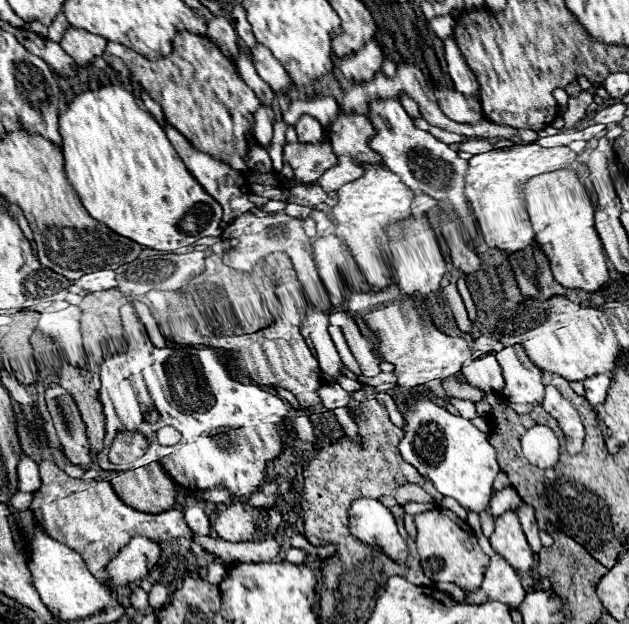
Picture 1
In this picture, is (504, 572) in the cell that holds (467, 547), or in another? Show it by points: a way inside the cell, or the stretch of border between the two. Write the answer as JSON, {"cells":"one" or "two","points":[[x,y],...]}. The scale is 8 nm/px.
{"cells":"two","points":[[467,593],[476,592],[481,587],[481,584],[483,583],[484,573],[489,563],[488,556],[481,550],[481,546],[479,546],[476,536]]}

